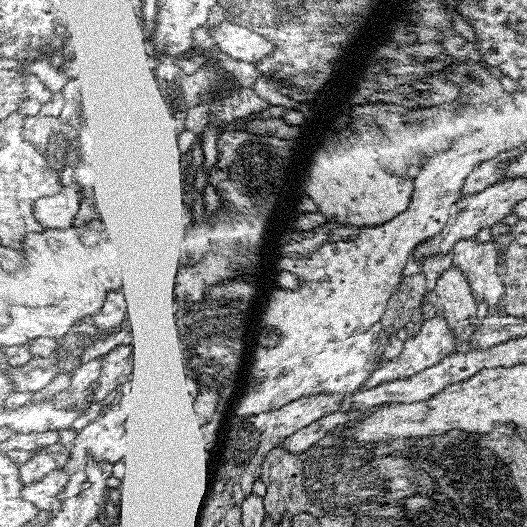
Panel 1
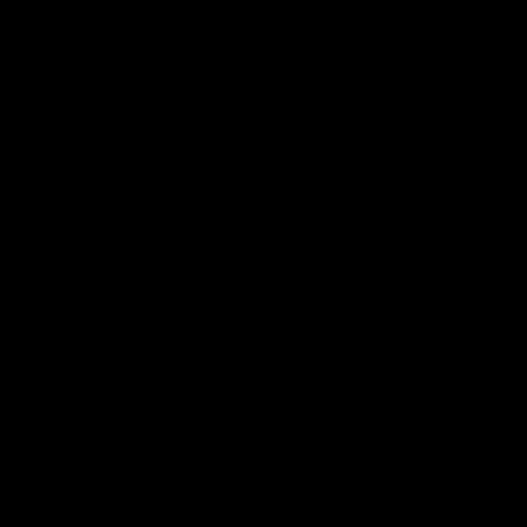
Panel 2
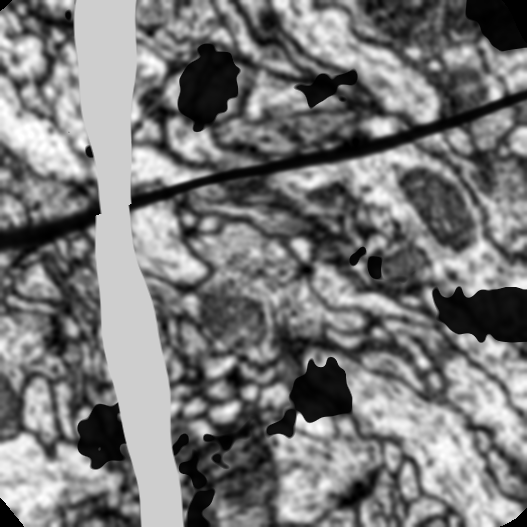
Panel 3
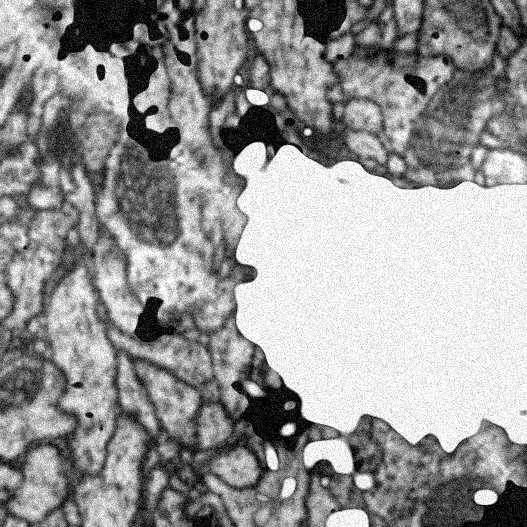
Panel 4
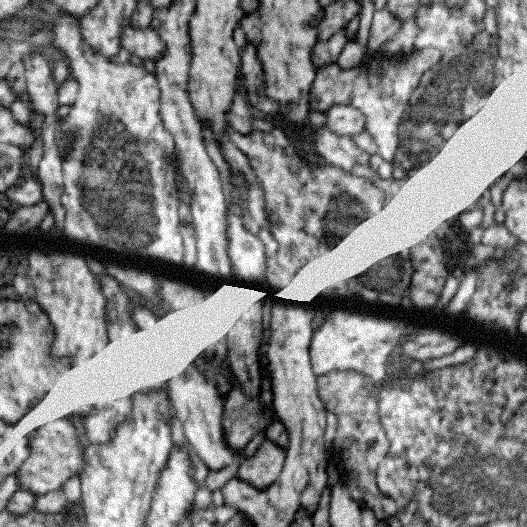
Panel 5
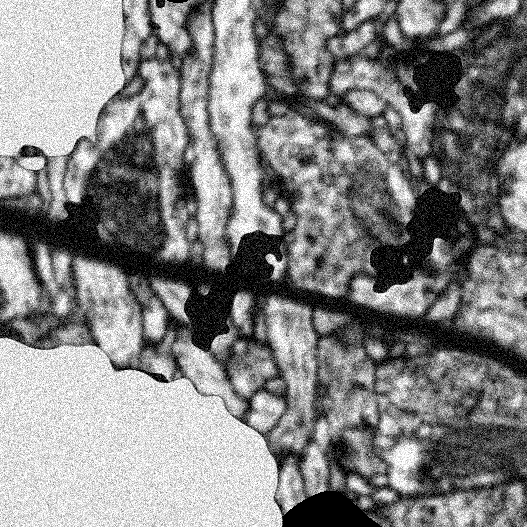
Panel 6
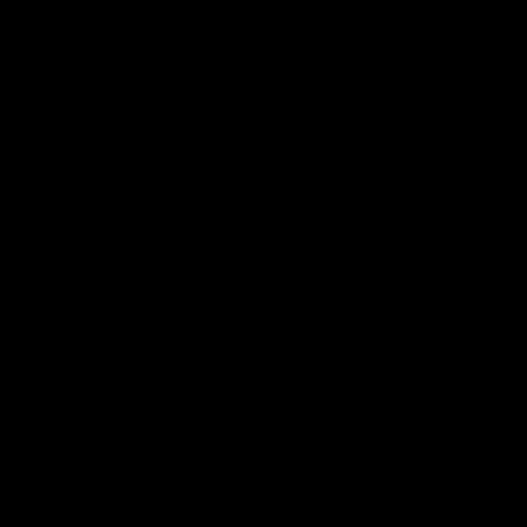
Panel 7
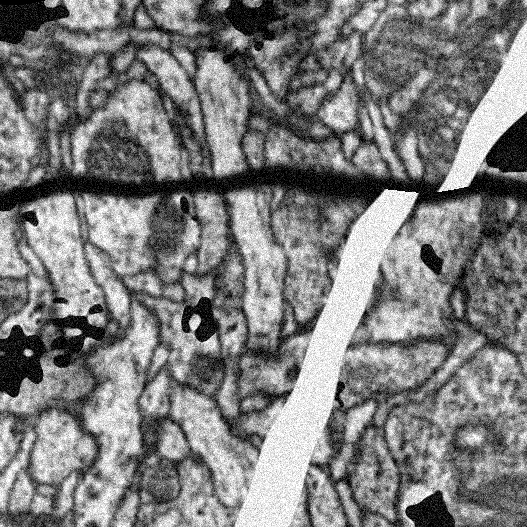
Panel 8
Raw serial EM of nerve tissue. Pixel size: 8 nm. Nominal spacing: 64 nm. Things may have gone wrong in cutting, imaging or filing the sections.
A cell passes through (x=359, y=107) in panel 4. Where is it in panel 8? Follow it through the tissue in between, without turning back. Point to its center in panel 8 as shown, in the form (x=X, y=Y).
(x=341, y=114)

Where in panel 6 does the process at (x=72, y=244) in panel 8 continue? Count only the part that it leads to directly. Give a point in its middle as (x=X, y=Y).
(x=103, y=289)

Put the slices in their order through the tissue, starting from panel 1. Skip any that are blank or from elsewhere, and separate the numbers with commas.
1, 3, 4, 5, 6, 8

